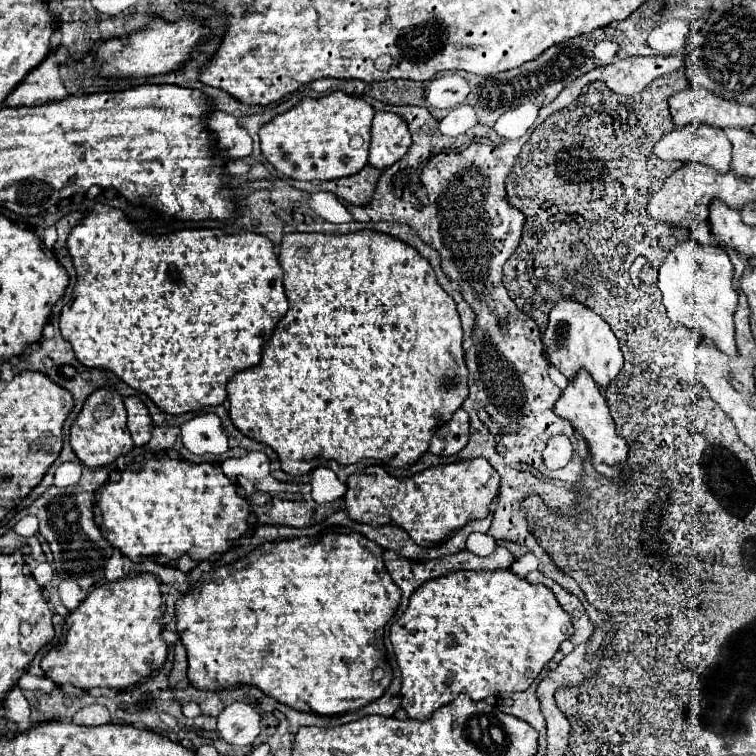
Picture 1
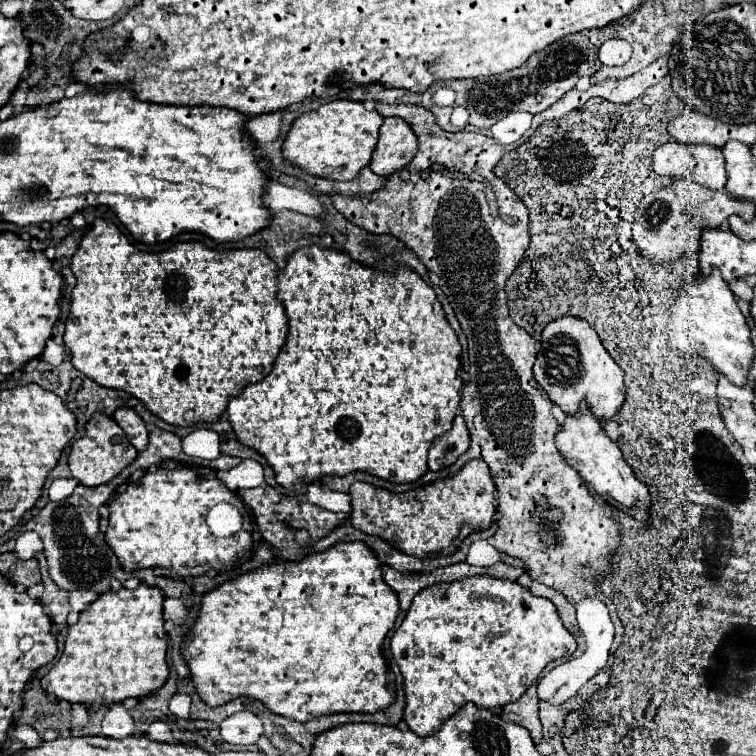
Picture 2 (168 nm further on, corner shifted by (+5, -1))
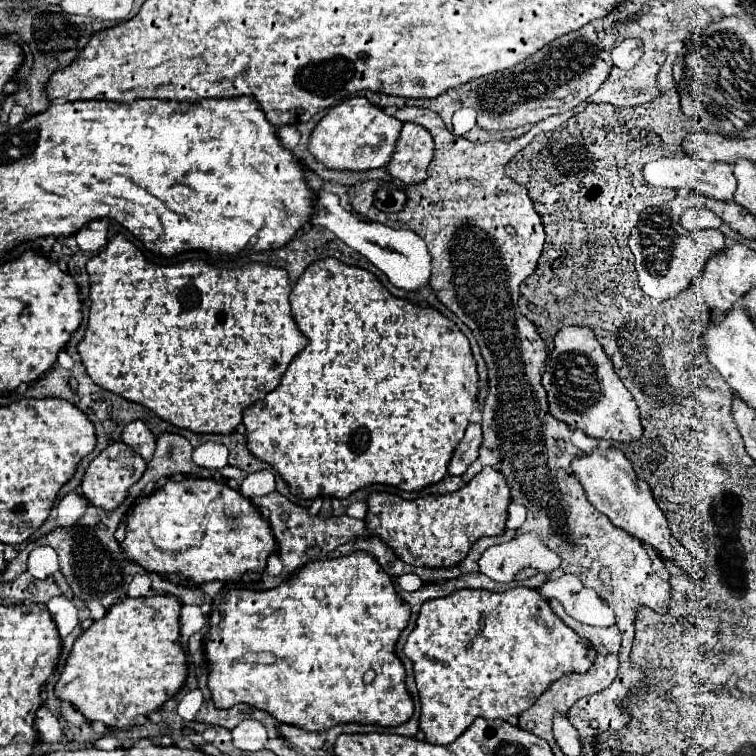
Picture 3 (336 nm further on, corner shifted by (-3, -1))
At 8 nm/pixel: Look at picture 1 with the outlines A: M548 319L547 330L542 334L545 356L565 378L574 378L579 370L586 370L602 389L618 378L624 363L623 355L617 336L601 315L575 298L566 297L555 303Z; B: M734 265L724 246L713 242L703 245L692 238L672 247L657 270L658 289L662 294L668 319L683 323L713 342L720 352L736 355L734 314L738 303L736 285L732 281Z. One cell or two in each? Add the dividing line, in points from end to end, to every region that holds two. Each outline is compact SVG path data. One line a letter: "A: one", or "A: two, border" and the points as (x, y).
A: one
B: one

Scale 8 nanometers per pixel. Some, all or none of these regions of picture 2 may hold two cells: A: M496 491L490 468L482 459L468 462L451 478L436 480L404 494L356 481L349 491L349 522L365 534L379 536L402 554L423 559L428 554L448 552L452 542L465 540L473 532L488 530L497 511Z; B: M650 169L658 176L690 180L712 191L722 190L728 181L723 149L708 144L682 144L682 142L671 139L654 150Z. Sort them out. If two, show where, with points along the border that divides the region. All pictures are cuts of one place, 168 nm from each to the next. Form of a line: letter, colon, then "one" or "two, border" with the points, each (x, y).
A: one
B: one

